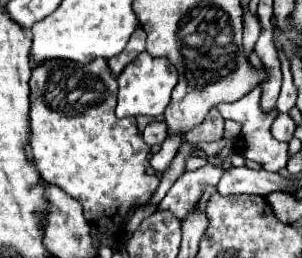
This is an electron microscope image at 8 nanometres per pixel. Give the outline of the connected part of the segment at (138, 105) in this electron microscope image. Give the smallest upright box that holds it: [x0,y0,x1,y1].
[117,51,177,117]

